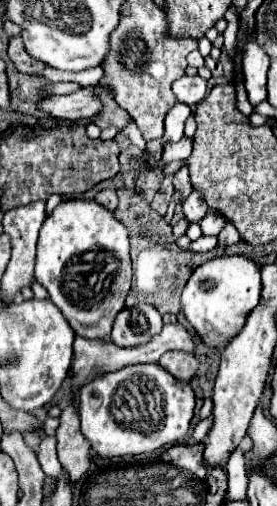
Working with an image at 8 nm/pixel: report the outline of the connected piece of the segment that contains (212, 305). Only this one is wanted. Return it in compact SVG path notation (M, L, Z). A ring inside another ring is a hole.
M243 255L217 257L195 269L183 289L181 309L207 347L225 349L227 343L243 329L247 315L251 313L255 303L259 303L259 295L261 273L251 259Z

